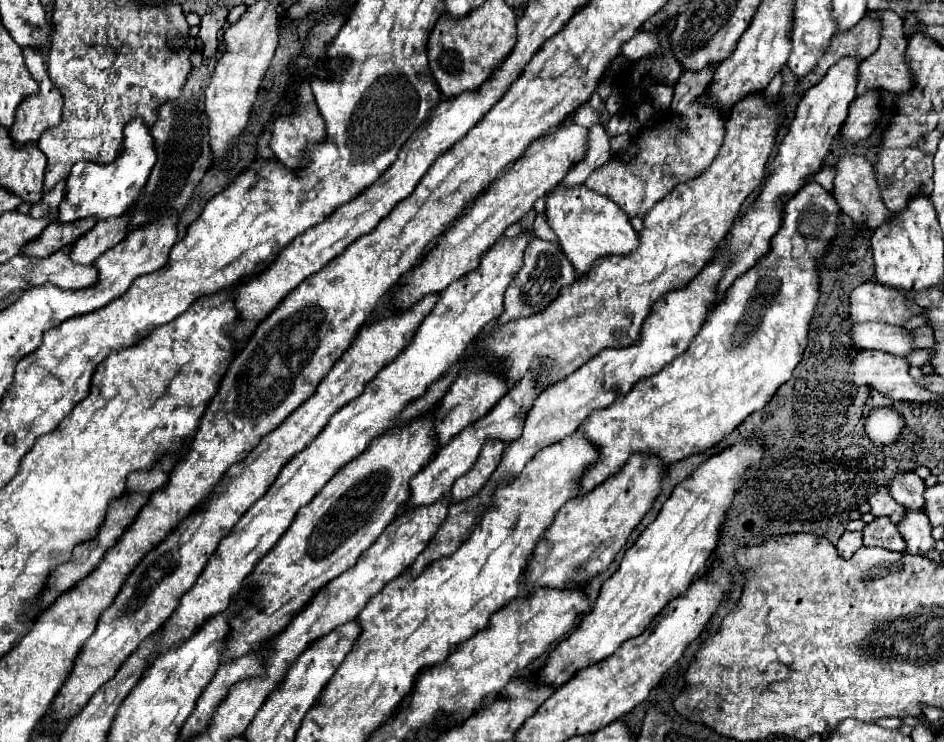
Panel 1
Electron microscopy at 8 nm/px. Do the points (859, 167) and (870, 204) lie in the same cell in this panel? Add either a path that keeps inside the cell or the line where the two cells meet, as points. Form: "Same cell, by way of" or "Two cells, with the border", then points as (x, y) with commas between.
Same cell, by way of (874, 196)

